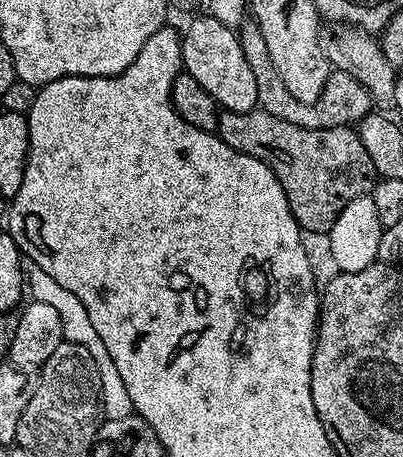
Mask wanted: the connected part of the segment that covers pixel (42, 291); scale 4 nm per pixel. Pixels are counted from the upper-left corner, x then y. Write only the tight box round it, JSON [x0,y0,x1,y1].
[25,268,135,422]

